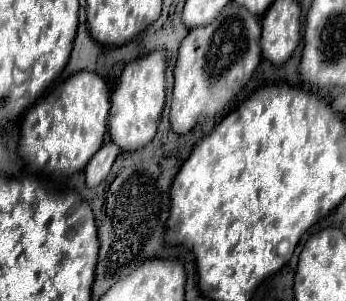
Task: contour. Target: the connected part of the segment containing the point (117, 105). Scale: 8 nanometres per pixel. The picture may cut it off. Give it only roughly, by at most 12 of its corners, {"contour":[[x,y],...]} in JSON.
{"contour":[[165,55],[125,65],[111,95],[109,137],[137,151],[165,105]]}

